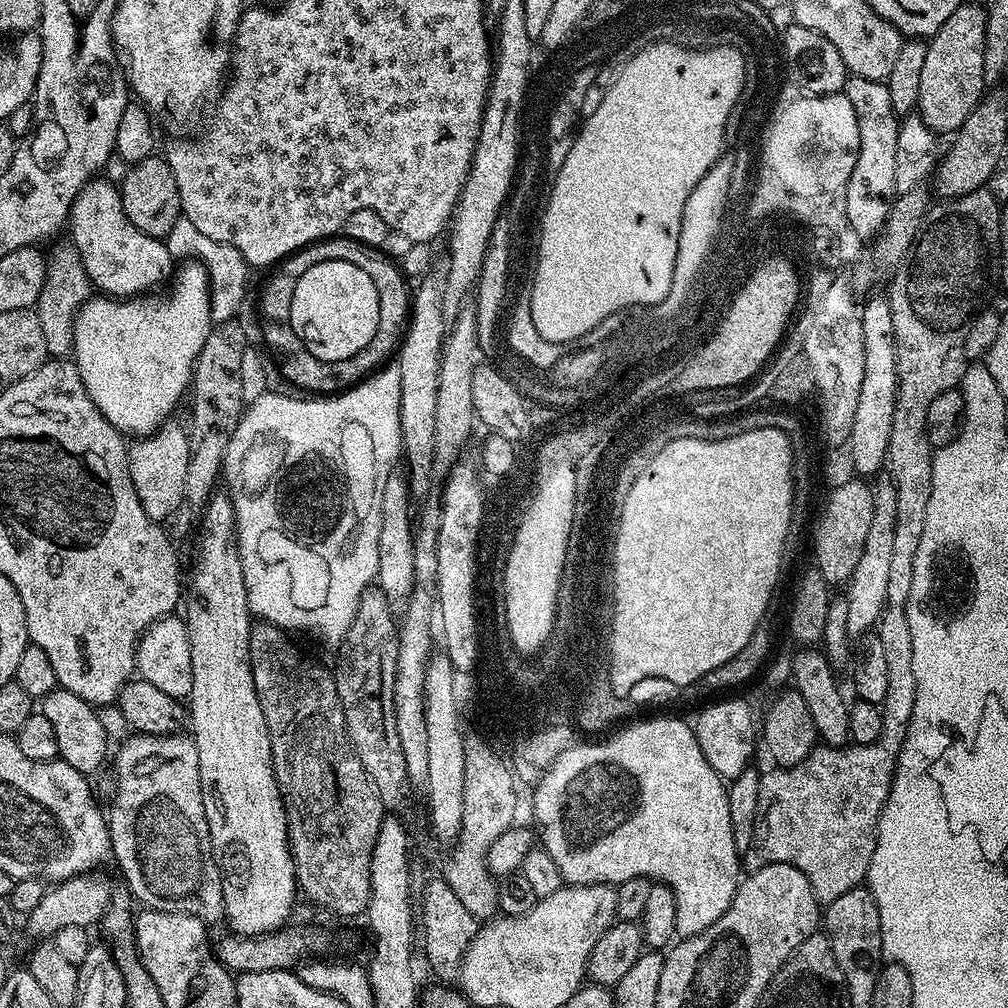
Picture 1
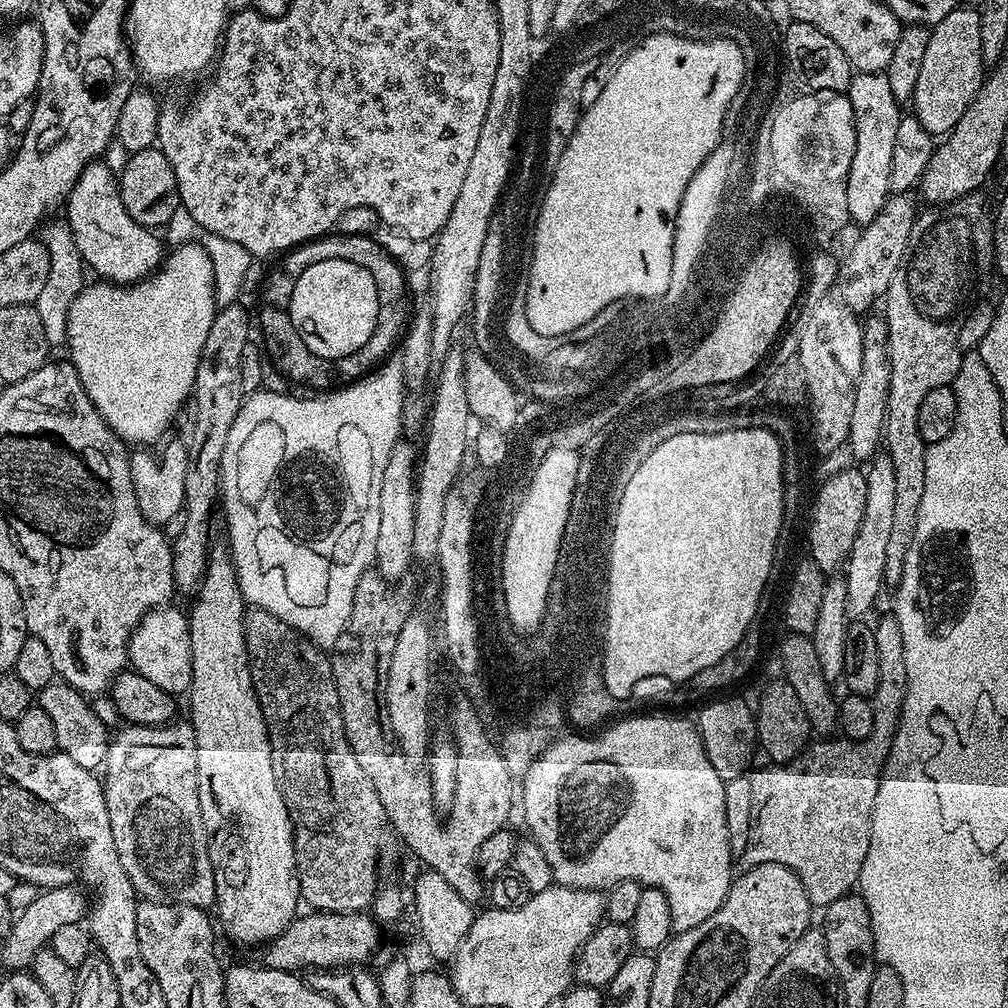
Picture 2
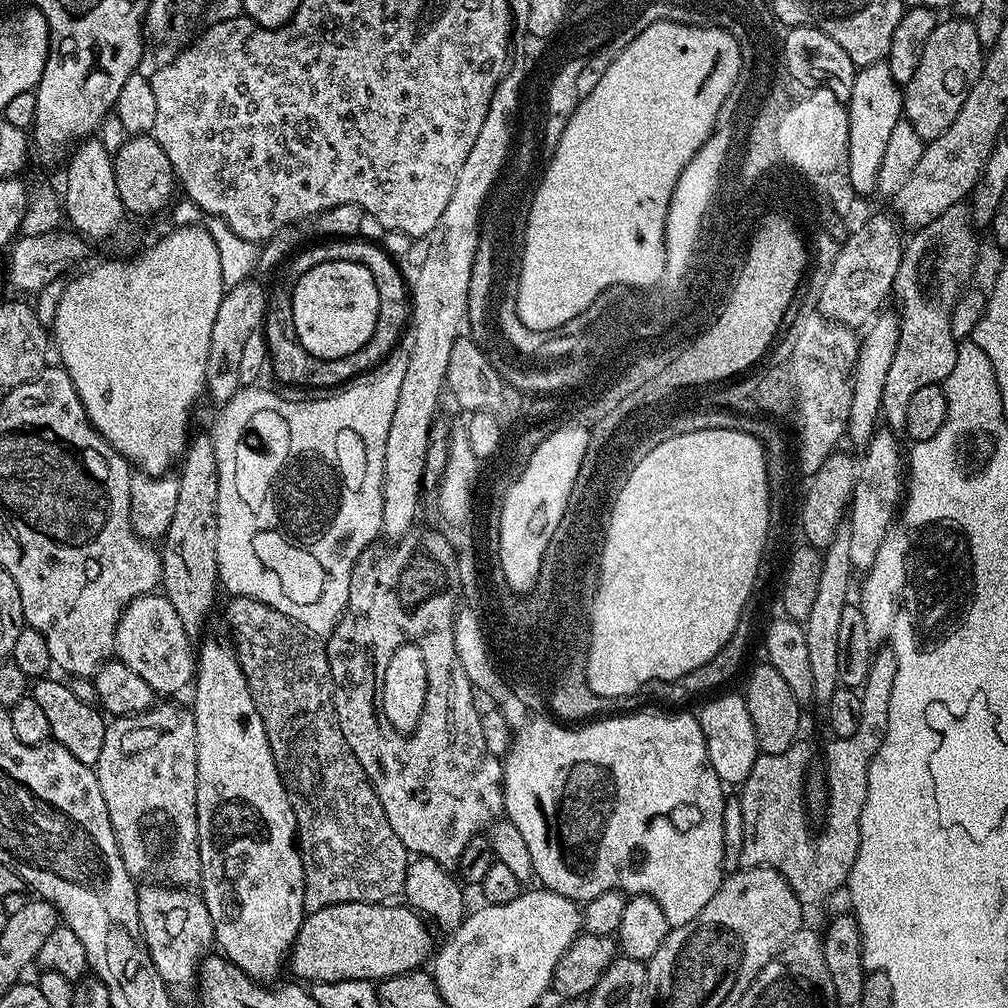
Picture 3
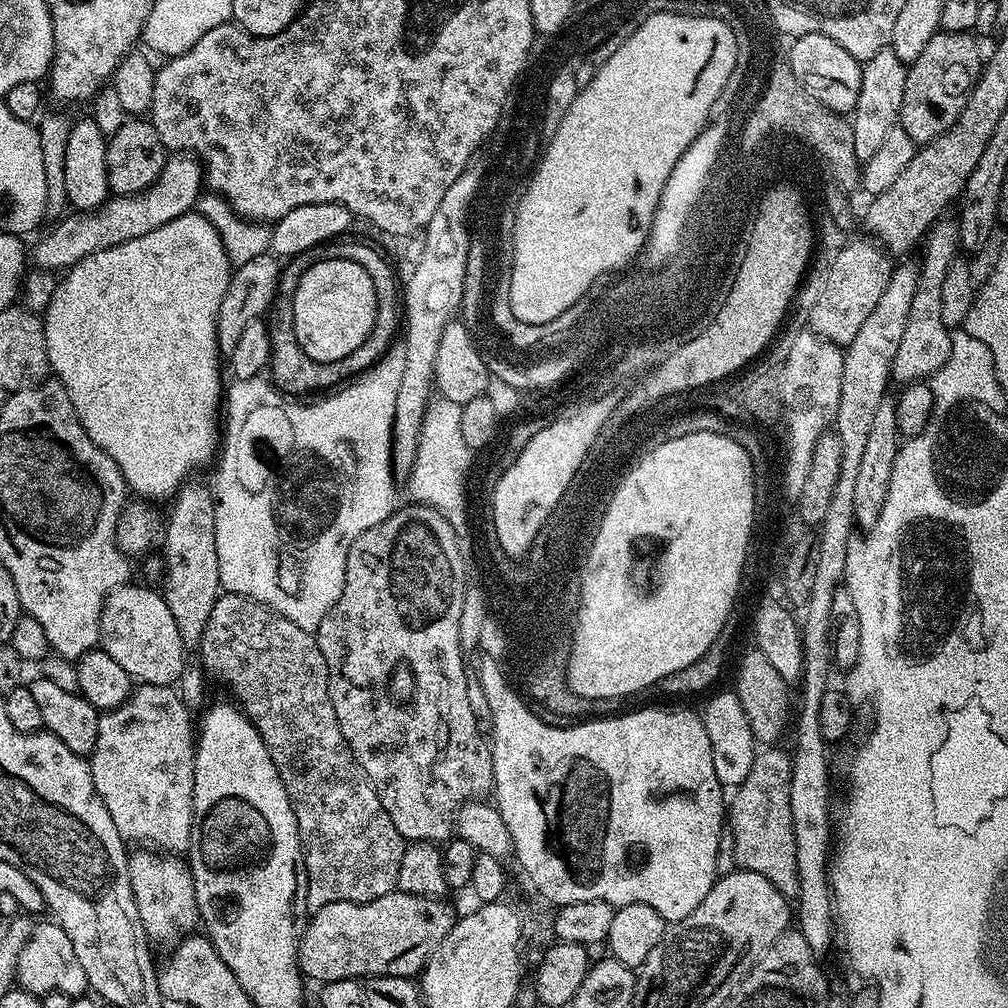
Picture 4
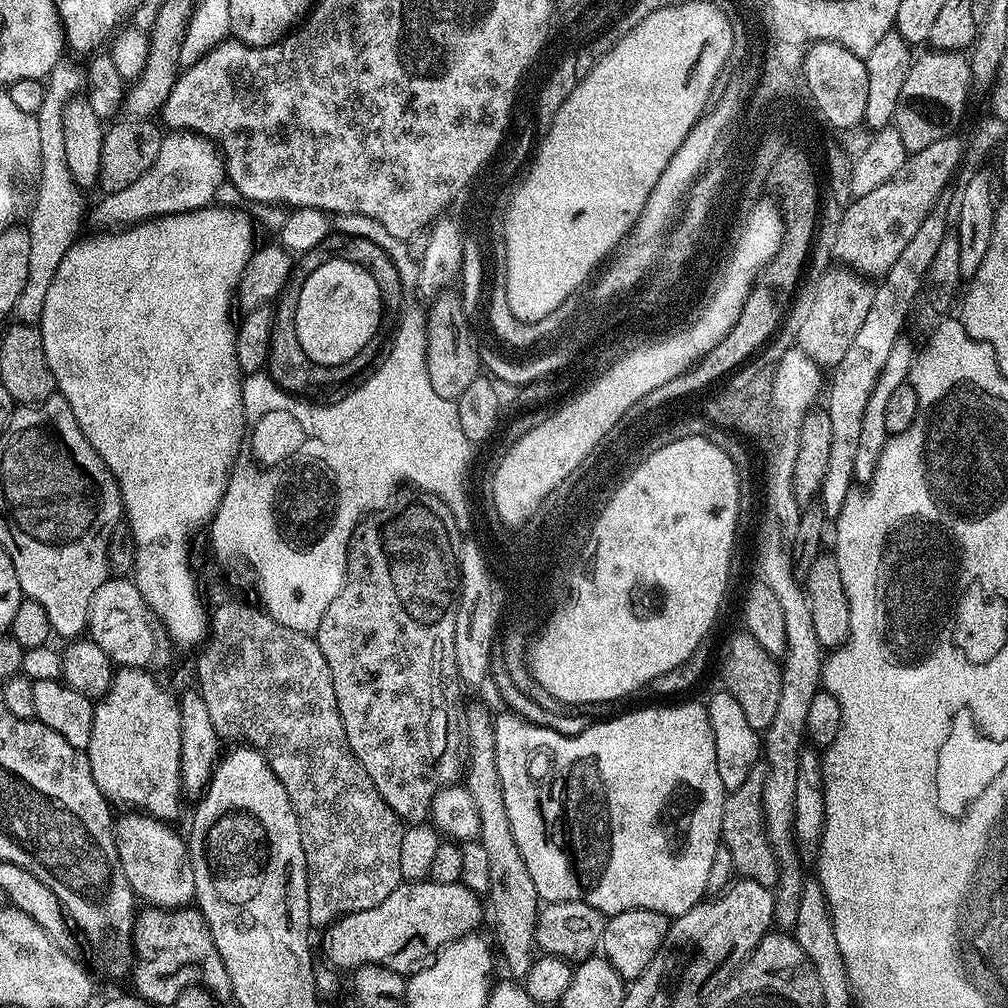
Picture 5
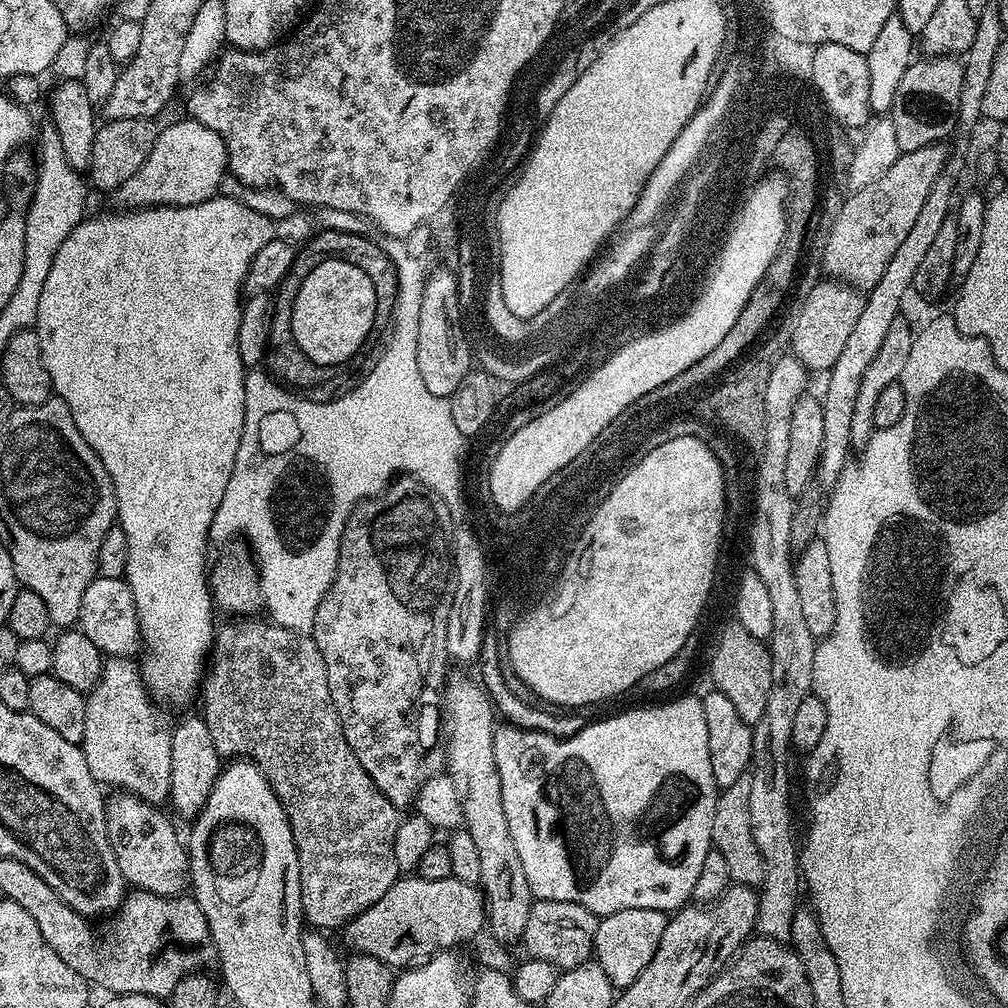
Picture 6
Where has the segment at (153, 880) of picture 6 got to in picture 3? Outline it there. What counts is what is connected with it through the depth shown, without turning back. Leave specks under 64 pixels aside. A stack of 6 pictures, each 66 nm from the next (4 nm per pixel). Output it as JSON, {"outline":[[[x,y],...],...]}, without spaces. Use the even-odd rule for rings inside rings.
{"outline":[[[145,883],[136,893],[138,898],[138,918],[140,919],[140,934],[158,974],[169,989],[188,988],[197,983],[200,964],[209,955],[214,944],[210,910],[206,910],[203,896],[187,888],[173,888],[166,884]]]}

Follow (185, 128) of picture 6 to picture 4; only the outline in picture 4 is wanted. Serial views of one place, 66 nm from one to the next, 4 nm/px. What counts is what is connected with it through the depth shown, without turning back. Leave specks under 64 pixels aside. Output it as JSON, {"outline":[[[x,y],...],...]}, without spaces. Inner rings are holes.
{"outline":[[[172,154],[164,161],[162,174],[154,181],[145,192],[139,192],[137,196],[112,196],[104,201],[101,208],[94,212],[73,211],[72,216],[65,215],[64,221],[56,225],[52,232],[48,232],[36,244],[36,249],[31,249],[30,256],[34,261],[35,267],[40,270],[67,270],[74,267],[82,258],[94,254],[98,250],[106,250],[110,246],[118,246],[130,238],[142,238],[142,234],[150,234],[158,226],[166,226],[174,218],[182,214],[193,211],[196,206],[196,199],[202,195],[202,189],[205,187],[206,177],[201,161],[192,154]]]}

